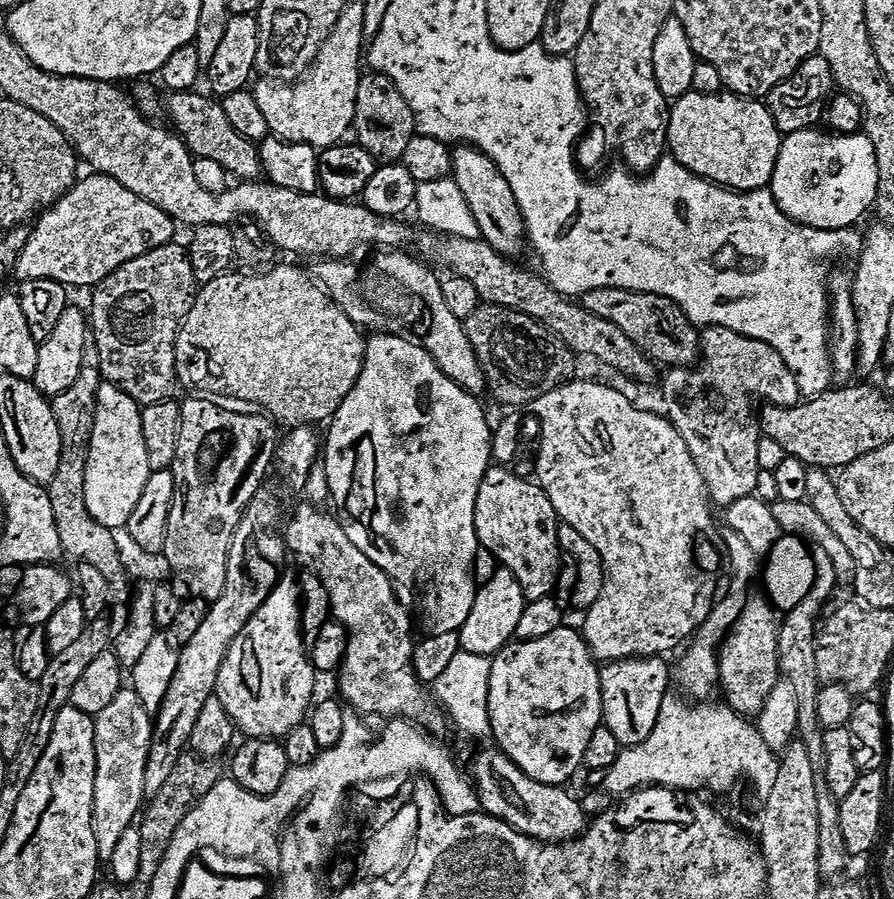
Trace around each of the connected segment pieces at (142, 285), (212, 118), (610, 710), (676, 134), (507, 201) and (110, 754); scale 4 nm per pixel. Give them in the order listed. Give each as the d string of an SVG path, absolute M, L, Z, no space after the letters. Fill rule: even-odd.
M176 242L163 244L160 248L152 248L148 252L143 252L138 258L134 258L130 262L126 262L120 268L115 268L110 275L107 276L100 284L95 285L92 296L92 312L90 308L90 336L98 346L98 353L101 355L100 375L107 383L116 384L126 394L130 394L130 398L134 398L141 406L145 404L153 404L159 400L165 399L169 395L168 392L172 388L172 384L177 383L176 379L176 333L180 330L182 318L188 315L189 308L192 307L194 299L194 289L197 287L198 281L192 275L192 263L188 261L187 251L183 247L179 248Z
M176 90L171 93L168 104L166 100L166 112L172 115L175 131L181 140L188 145L188 151L193 157L204 160L213 160L220 168L233 172L240 182L257 179L261 175L260 150L251 139L248 139L234 130L230 120L223 110L219 99L211 100L200 92L191 90Z
M620 658L600 668L600 689L604 703L603 723L621 746L641 744L658 722L662 702L669 696L668 664L664 658Z
M696 91L675 97L676 105L667 113L666 144L672 157L711 183L733 190L763 189L772 179L782 139L772 109L748 94Z
M456 146L451 149L451 153L451 179L456 181L469 204L480 236L502 255L509 258L519 257L519 252L526 248L526 233L520 207L514 198L514 190L510 190L510 182L506 182L502 170L498 170L491 158L475 146Z
M124 686L114 702L110 702L110 706L106 706L106 710L99 712L94 719L96 781L92 825L94 838L98 838L101 861L111 862L122 834L126 834L126 830L137 823L146 804L146 766L152 749L154 716L148 712L135 688Z

